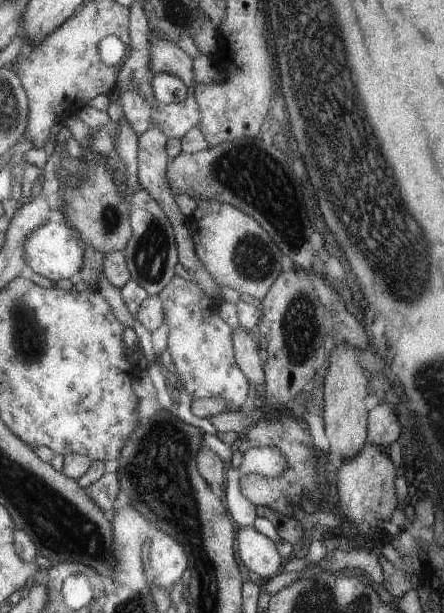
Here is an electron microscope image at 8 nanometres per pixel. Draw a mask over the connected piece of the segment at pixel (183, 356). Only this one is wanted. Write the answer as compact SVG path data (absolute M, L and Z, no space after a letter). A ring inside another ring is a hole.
M176 276L160 293L163 301L168 325L167 349L174 365L174 371L182 382L185 391L191 395L192 401L209 397L224 397L229 401L230 412L238 410L238 407L246 399L246 376L237 366L234 355L234 330L222 317L220 317L220 303L216 303L202 286L196 281L186 281Z

